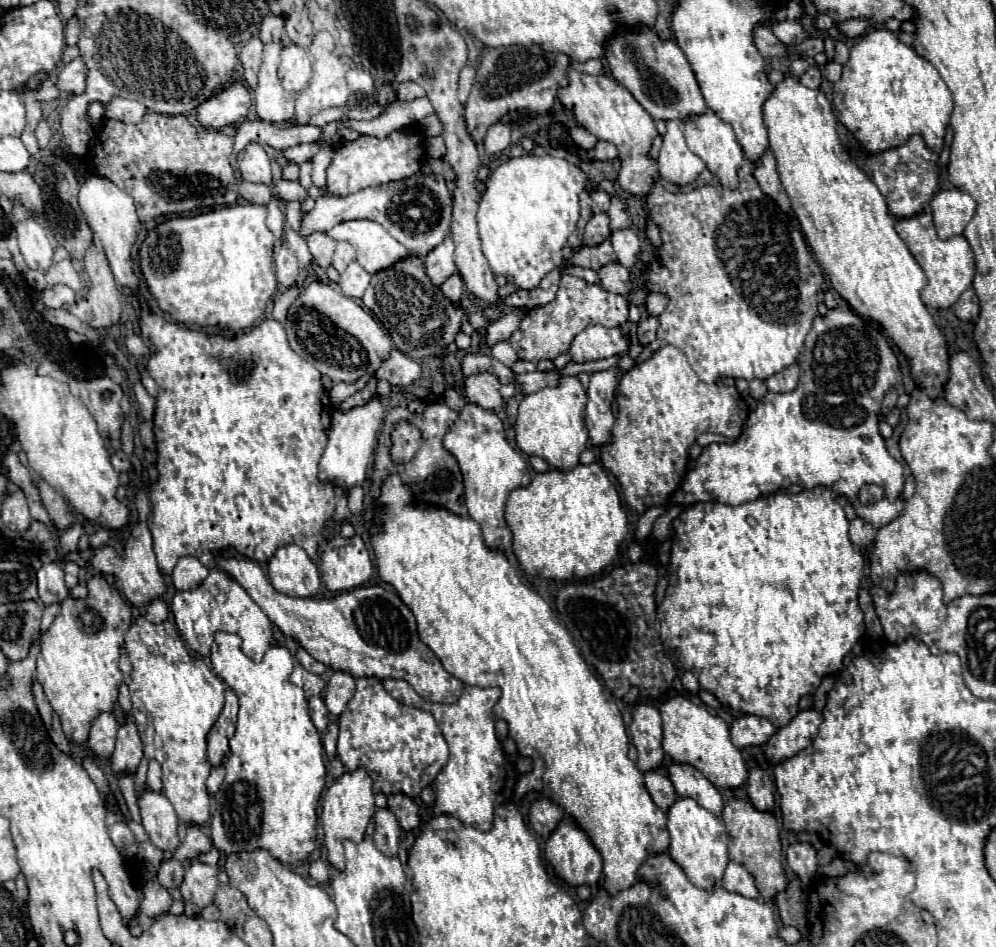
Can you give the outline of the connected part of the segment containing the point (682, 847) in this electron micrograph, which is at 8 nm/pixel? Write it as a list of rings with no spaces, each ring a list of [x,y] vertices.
[[[678,798],[676,804],[668,810],[668,832],[670,832],[670,858],[686,872],[688,880],[712,892],[720,886],[724,870],[730,862],[728,858],[728,834],[718,816],[710,814],[706,808],[698,806],[692,798]]]

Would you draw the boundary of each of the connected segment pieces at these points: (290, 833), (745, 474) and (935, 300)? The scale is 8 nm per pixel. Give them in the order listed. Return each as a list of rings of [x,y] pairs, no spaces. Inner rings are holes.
[[[216,632],[214,636],[214,644],[212,644],[212,668],[214,672],[234,690],[234,694],[238,696],[238,702],[240,702],[240,710],[238,710],[238,722],[236,722],[236,732],[234,736],[230,738],[230,754],[226,756],[224,760],[224,770],[226,770],[226,776],[224,776],[224,782],[222,782],[222,788],[218,790],[218,794],[214,796],[214,810],[212,810],[212,820],[210,820],[210,830],[212,830],[212,842],[214,842],[214,848],[218,852],[224,852],[224,854],[230,854],[230,852],[242,852],[242,850],[254,850],[254,848],[264,848],[266,852],[270,852],[274,858],[282,860],[284,864],[300,864],[304,858],[310,856],[310,852],[316,848],[316,804],[318,804],[318,798],[322,794],[322,788],[326,784],[326,766],[324,766],[324,748],[322,748],[322,740],[320,740],[320,734],[316,730],[316,726],[312,724],[310,720],[310,714],[308,714],[308,704],[306,704],[306,698],[304,698],[304,692],[302,688],[296,688],[294,684],[288,682],[288,676],[292,674],[292,668],[294,668],[294,658],[290,654],[290,650],[286,646],[272,646],[268,648],[268,652],[264,654],[264,658],[260,662],[254,662],[252,658],[246,658],[246,654],[240,650],[240,638],[236,634],[228,634],[228,632]]]
[[[834,308],[814,320],[798,364],[802,370],[800,384],[792,392],[776,394],[768,392],[762,380],[750,382],[750,396],[758,400],[758,406],[748,414],[742,434],[732,444],[706,446],[674,494],[674,502],[720,502],[738,506],[800,484],[806,488],[826,486],[846,496],[856,514],[874,528],[882,528],[902,514],[904,500],[900,494],[904,490],[904,468],[890,456],[886,440],[878,430],[884,394],[888,388],[902,384],[898,358],[890,342],[876,324],[860,318],[852,310]],[[870,482],[884,488],[884,498],[864,506],[858,502],[858,490]]]
[[[928,210],[896,220],[896,232],[908,244],[912,256],[922,266],[928,284],[922,290],[922,302],[928,308],[950,308],[960,294],[972,286],[974,278],[974,254],[964,236],[954,236],[950,240],[940,240],[934,230],[932,214]]]

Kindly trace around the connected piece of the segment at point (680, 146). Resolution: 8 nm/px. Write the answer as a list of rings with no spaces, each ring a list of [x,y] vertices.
[[[670,120],[668,130],[664,134],[664,142],[658,156],[658,172],[666,182],[672,184],[690,184],[698,178],[698,174],[706,168],[704,162],[688,150],[682,134],[682,122]]]

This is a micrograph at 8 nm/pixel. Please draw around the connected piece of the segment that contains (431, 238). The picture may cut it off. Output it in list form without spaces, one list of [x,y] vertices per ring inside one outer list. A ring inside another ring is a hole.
[[[422,172],[400,180],[400,182],[388,182],[382,186],[364,188],[356,194],[350,194],[346,198],[334,198],[334,196],[320,196],[316,200],[316,206],[304,214],[300,236],[310,236],[314,232],[326,234],[340,222],[348,220],[374,220],[382,224],[392,238],[402,242],[410,252],[426,256],[430,250],[434,250],[450,232],[450,214],[452,214],[452,196],[446,188],[444,178],[440,176],[424,176]]]

